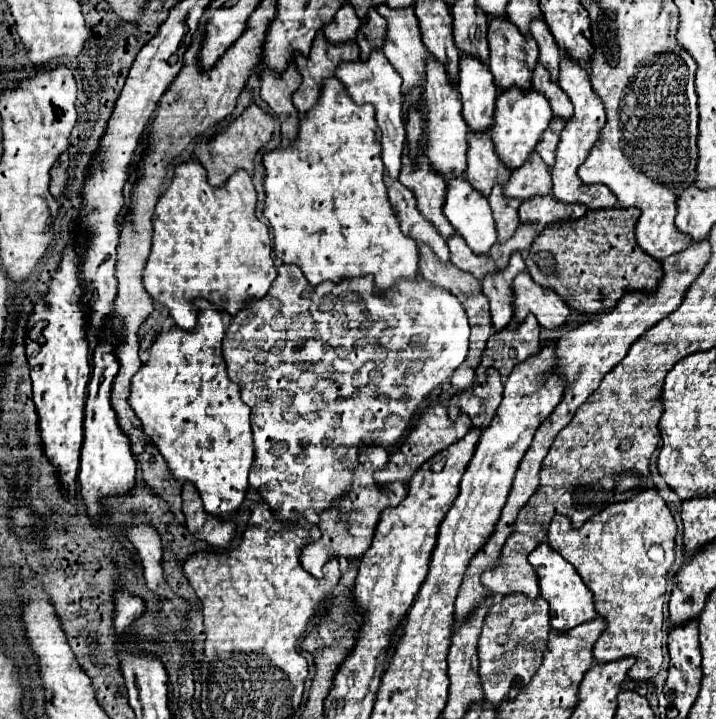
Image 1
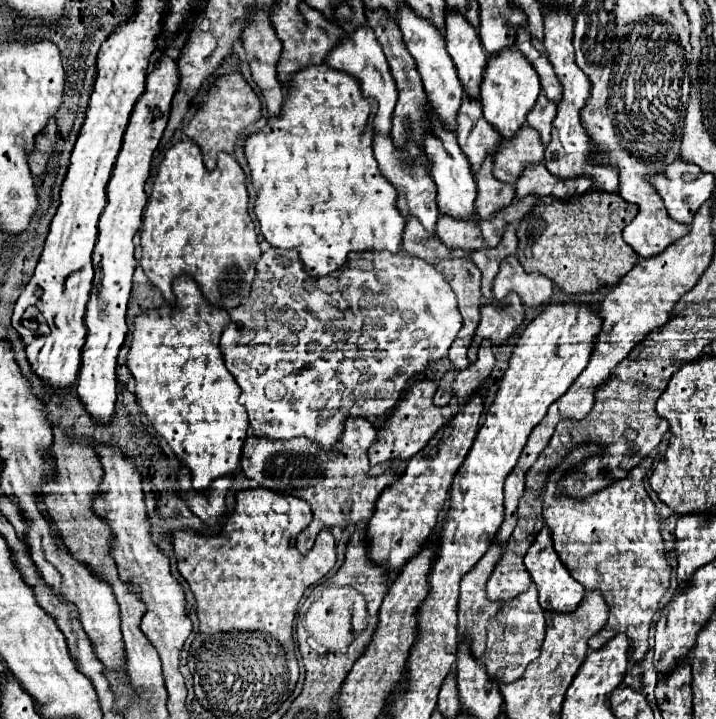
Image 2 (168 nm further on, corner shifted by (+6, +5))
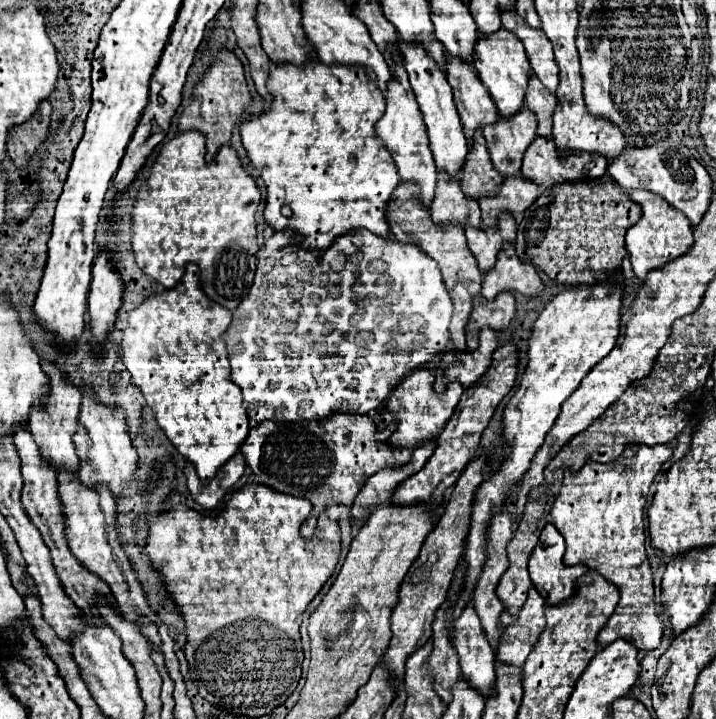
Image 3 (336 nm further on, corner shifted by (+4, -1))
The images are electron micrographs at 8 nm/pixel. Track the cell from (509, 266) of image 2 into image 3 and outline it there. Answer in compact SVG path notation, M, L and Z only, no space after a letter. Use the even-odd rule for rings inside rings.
M504 243L498 253L496 267L484 275L482 297L494 299L502 291L522 293L524 297L536 297L544 291L544 283L532 263L522 263L514 251L514 245Z

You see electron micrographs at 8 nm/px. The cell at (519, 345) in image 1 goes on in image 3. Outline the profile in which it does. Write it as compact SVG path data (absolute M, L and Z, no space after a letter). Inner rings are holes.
M500 293L494 301L484 297L474 299L474 309L466 325L466 347L472 351L478 347L480 327L490 327L494 331L504 331L516 317L516 301L512 293Z

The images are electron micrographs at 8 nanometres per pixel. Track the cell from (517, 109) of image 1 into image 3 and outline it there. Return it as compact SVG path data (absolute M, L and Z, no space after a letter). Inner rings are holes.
M504 27L494 35L480 35L480 39L474 47L474 67L476 67L476 73L482 81L482 85L488 89L492 101L496 103L500 117L508 119L508 117L516 115L524 105L524 97L526 97L530 73L532 73L530 61L526 59L526 51L524 51L520 39L514 37L514 33L506 31Z

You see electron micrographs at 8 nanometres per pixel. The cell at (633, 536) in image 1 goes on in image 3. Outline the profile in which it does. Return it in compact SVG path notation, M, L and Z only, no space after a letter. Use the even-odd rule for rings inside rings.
M626 445L624 453L612 463L586 463L580 471L566 471L560 493L552 505L552 523L566 539L566 565L586 565L590 571L604 575L610 583L614 583L620 591L620 601L616 611L608 619L608 623L598 633L598 645L606 647L616 639L624 639L638 647L640 651L652 651L660 645L662 639L662 619L660 619L660 605L654 597L654 581L652 581L652 567L646 555L646 535L644 535L644 507L646 507L646 487L652 485L654 475L660 467L670 459L672 449L666 445Z

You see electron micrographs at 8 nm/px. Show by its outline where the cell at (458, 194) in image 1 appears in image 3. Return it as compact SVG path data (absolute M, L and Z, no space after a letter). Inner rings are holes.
M400 39L400 51L404 57L404 67L410 77L410 85L416 93L416 101L420 105L424 123L428 127L430 149L434 153L438 173L444 173L454 181L460 181L460 175L462 175L462 169L466 163L466 155L468 155L468 145L466 145L466 137L462 133L462 123L460 123L460 117L456 113L456 105L452 99L452 87L446 81L446 73L436 67L436 63L428 57L424 47L414 47Z

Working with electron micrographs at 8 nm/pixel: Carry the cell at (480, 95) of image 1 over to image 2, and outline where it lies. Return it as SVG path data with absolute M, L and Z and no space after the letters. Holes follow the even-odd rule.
M446 9L446 47L466 95L478 99L488 53L480 43L478 31L466 21L466 17L450 9Z

